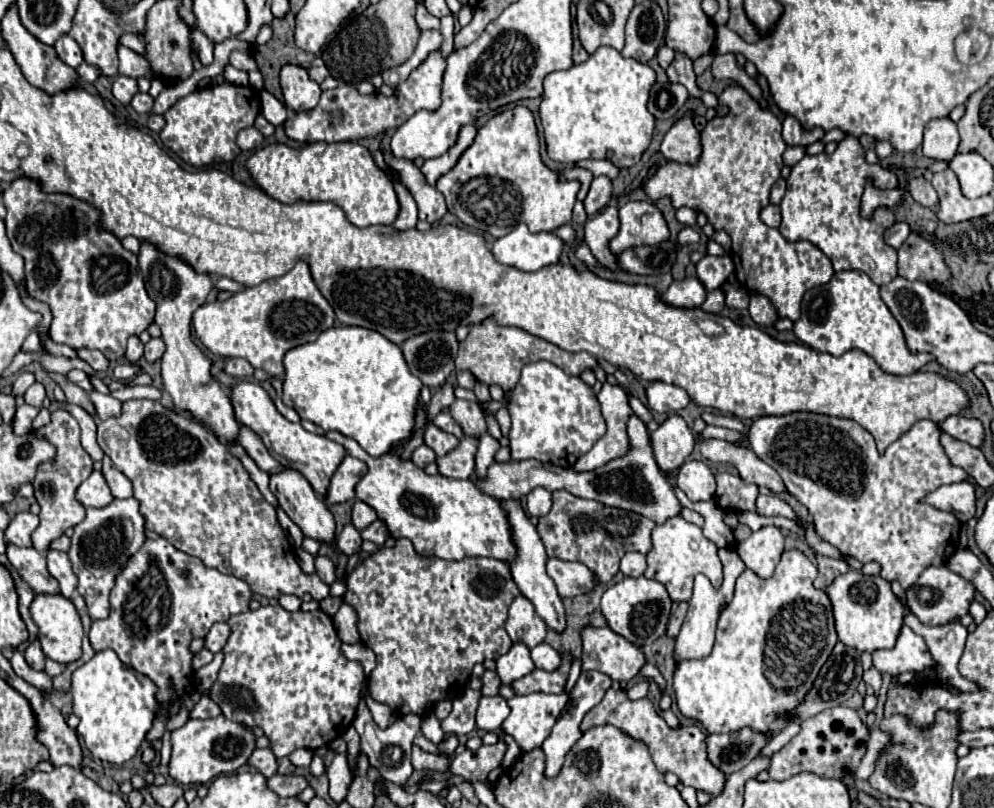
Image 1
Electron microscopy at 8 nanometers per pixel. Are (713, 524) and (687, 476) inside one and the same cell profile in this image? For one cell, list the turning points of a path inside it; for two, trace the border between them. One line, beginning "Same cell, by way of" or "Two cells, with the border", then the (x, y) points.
Two cells, with the border (675, 483), (692, 502), (696, 503), (714, 499)

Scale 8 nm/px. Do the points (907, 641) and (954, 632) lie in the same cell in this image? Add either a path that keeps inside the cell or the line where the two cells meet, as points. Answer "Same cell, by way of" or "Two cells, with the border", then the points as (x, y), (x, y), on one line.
Two cells, with the border (904, 625), (909, 626), (926, 641), (930, 654), (932, 654), (932, 658), (934, 658), (937, 664), (937, 669), (934, 671)

